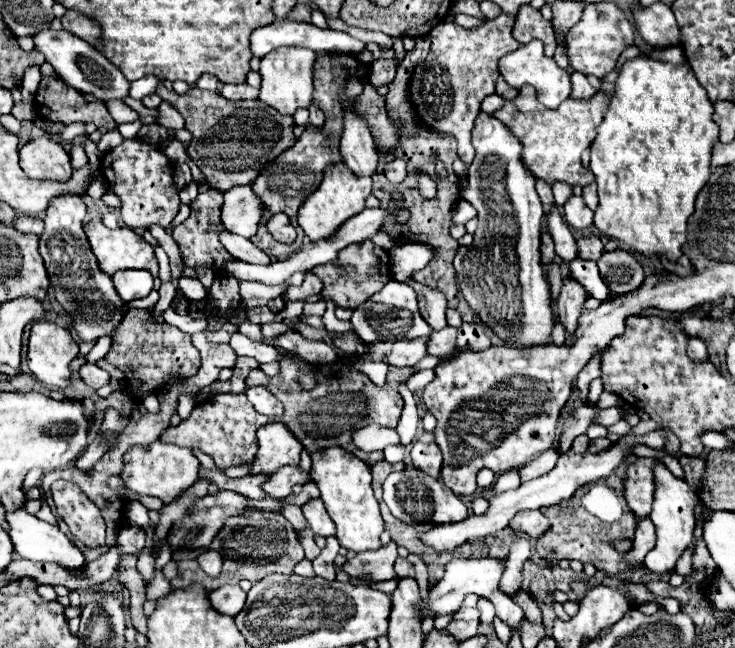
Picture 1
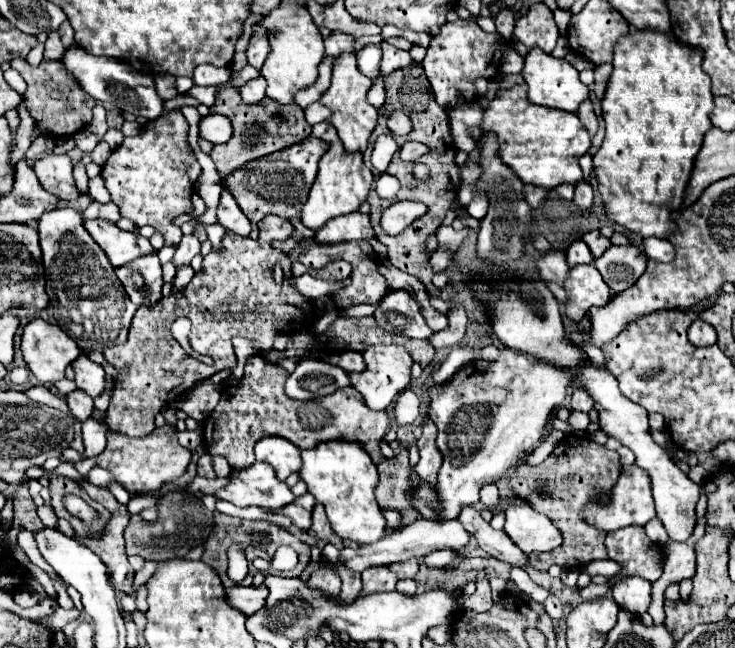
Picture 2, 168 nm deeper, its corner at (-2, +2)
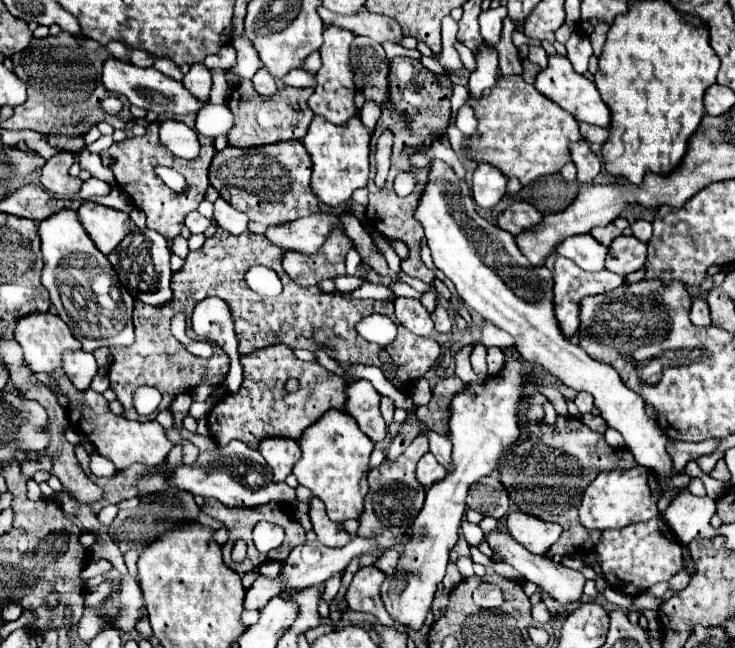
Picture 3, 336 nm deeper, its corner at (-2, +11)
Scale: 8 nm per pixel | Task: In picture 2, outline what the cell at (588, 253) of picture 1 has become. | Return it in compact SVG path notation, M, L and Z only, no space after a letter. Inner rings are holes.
M592 230L592 232L584 234L582 240L588 244L588 248L592 250L592 256L594 256L594 258L600 258L600 254L602 254L604 250L608 250L608 246L610 246L610 240L604 238L604 236L600 236L598 230Z

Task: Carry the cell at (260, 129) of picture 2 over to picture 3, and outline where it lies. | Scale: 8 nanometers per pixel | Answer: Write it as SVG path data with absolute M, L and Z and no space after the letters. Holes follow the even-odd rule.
M242 81L238 85L228 101L230 111L238 119L238 133L228 133L230 145L234 147L254 147L254 145L268 145L268 143L280 143L290 139L304 139L308 125L314 117L310 113L310 107L306 105L310 93L314 93L312 87L298 89L298 87L284 87L274 97L262 97L252 87L252 81Z

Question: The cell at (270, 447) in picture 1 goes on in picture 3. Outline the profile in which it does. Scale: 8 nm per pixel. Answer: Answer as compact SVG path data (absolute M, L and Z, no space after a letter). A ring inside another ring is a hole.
M270 437L262 441L258 451L270 465L274 473L274 483L284 481L292 473L292 465L300 457L298 443L294 439L282 439L282 437Z

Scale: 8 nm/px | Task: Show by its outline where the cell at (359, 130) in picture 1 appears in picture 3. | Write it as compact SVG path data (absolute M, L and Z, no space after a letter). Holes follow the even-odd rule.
M328 25L326 31L324 31L324 43L322 43L322 49L320 49L320 59L322 59L322 67L320 71L316 73L316 89L314 89L314 95L310 97L308 105L310 109L328 119L330 123L336 123L336 125L342 125L346 123L350 117L356 115L356 107L354 107L354 89L352 89L352 79L354 79L354 71L350 69L350 43L354 39L354 33L342 29L342 27L336 27L336 25Z

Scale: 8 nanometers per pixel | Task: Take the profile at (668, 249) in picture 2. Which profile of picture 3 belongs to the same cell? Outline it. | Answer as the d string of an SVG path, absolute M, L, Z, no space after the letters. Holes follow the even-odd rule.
M638 219L638 221L634 221L634 223L630 225L630 229L632 229L632 235L634 235L636 239L644 241L644 243L652 237L652 223L650 223L650 221Z

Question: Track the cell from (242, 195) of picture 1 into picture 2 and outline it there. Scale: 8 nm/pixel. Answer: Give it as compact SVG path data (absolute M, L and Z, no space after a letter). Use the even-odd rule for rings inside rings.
M224 188L220 196L220 206L218 206L218 222L232 230L238 236L248 236L250 234L250 220L246 214L242 214L238 202L234 202L234 196Z

